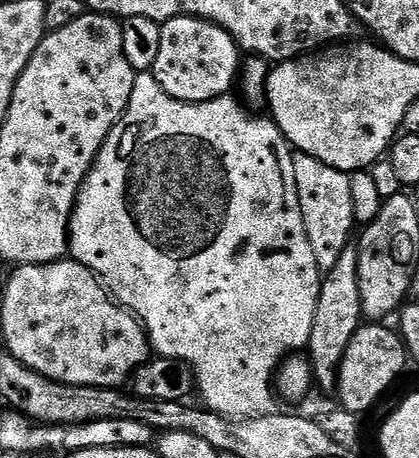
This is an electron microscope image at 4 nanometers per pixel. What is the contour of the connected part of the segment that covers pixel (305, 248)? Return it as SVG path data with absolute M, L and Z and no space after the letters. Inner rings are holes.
M152 73L138 74L133 81L127 109L111 129L97 160L81 182L81 191L69 216L68 254L91 269L110 296L137 320L150 348L160 358L171 359L186 368L193 367L191 379L195 391L205 402L202 403L204 410L213 411L225 419L249 419L278 414L275 372L286 357L308 348L323 271L317 268L318 252L311 241L307 241L307 229L303 229L303 213L295 189L293 151L285 134L272 118L260 119L259 114L246 110L240 98L233 98L232 94L227 94L206 103L184 103L168 95Z

